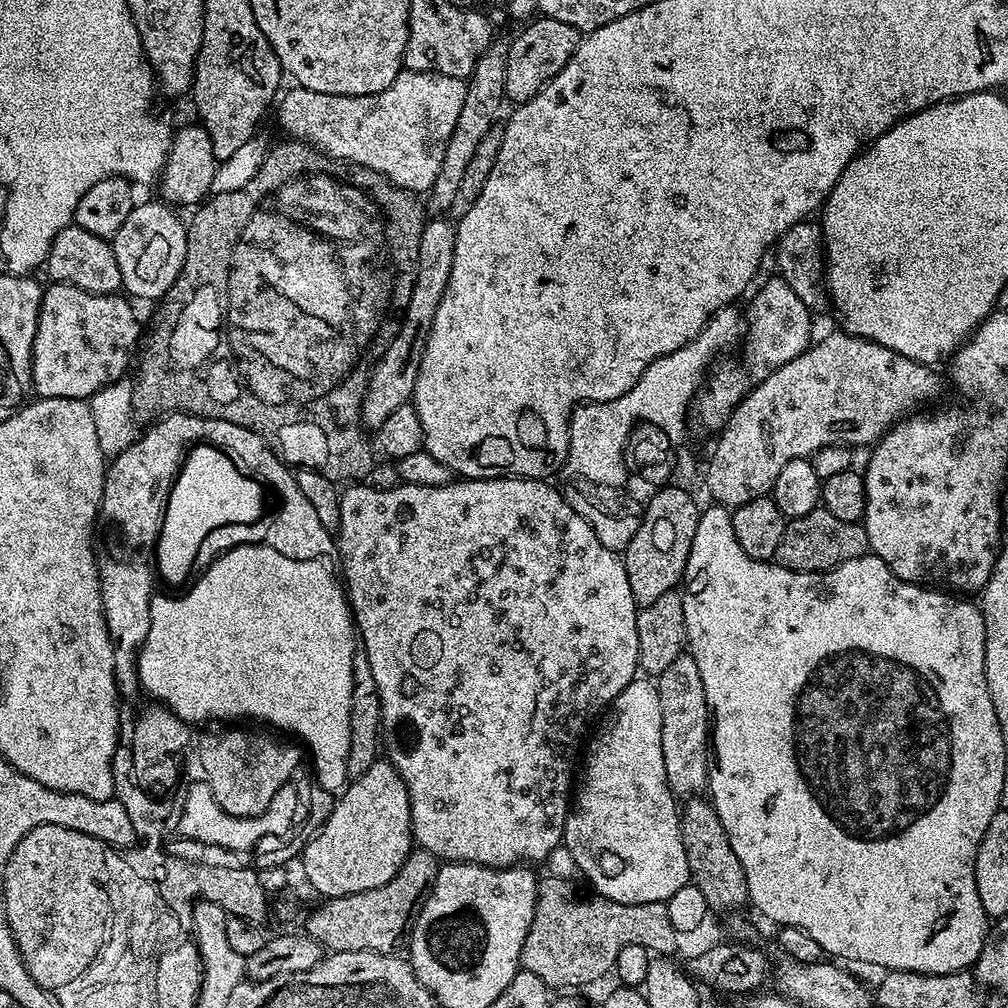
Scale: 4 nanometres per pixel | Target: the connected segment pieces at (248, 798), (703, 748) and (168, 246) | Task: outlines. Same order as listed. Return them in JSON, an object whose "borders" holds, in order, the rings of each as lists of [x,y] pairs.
{"borders":[[[[208,730],[197,731],[200,733],[197,735],[195,733],[192,738],[192,747],[194,746],[196,760],[203,774],[201,777],[210,790],[214,802],[224,813],[232,817],[254,817],[266,812],[278,790],[287,787],[292,782],[291,778],[302,762],[302,754],[304,755],[301,745],[294,742],[286,745],[278,744],[270,736],[272,734],[266,730],[262,730],[264,732],[253,737],[242,730],[222,734],[204,731]]],[[[690,654],[674,658],[674,662],[660,673],[658,687],[662,702],[662,762],[666,766],[666,782],[677,798],[699,797],[708,787],[710,713],[706,690],[702,690],[702,674],[698,674],[698,662],[694,662]]],[[[163,202],[156,204],[137,203],[122,222],[122,230],[112,237],[110,243],[114,250],[114,258],[118,258],[118,270],[123,291],[129,297],[137,296],[140,300],[159,301],[170,290],[170,286],[178,278],[178,274],[184,265],[186,258],[186,246],[188,245],[188,230],[185,221],[175,216],[173,209]]]]}

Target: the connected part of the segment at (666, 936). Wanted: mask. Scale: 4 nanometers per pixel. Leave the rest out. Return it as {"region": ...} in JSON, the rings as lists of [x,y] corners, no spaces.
{"region":[[[548,876],[539,881],[536,889],[536,913],[526,942],[522,946],[520,967],[536,974],[549,989],[576,990],[579,984],[592,984],[616,967],[619,951],[624,946],[642,946],[661,956],[671,957],[676,951],[676,930],[670,922],[666,903],[646,902],[645,904],[623,904],[600,895],[595,890],[579,892],[568,880],[560,876]]]}

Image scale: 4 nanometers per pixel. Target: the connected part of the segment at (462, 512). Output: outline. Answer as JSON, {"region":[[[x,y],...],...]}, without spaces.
{"region":[[[495,476],[495,477],[494,477],[494,478],[490,478],[490,479],[489,479],[489,480],[465,480],[465,479],[463,479],[463,478],[460,478],[460,479],[457,479],[457,480],[456,480],[456,481],[455,481],[455,482],[453,482],[453,483],[451,483],[451,484],[447,484],[447,485],[446,485],[446,486],[410,486],[410,485],[409,485],[409,484],[405,484],[405,483],[403,483],[403,482],[401,482],[401,483],[399,483],[399,484],[397,484],[397,485],[396,485],[396,487],[394,487],[394,488],[373,488],[373,487],[372,487],[372,485],[371,485],[371,483],[368,483],[368,482],[352,482],[352,483],[349,483],[349,484],[348,484],[348,485],[347,485],[347,487],[345,487],[345,488],[348,488],[348,489],[346,489],[346,490],[345,490],[345,489],[343,489],[343,491],[341,491],[341,492],[340,492],[340,531],[339,531],[339,533],[338,533],[338,552],[339,552],[339,555],[340,555],[340,556],[341,556],[341,557],[342,557],[342,556],[343,556],[343,555],[344,555],[344,580],[343,580],[343,576],[342,576],[342,584],[343,584],[343,587],[344,587],[344,588],[345,588],[345,589],[346,589],[346,595],[347,595],[347,598],[348,598],[348,603],[349,603],[349,605],[350,605],[350,607],[351,607],[351,610],[352,610],[352,614],[353,614],[353,617],[354,617],[354,624],[355,624],[355,627],[356,627],[356,628],[357,628],[357,629],[358,629],[358,640],[359,640],[359,643],[360,643],[360,644],[361,644],[361,645],[362,645],[362,652],[363,652],[363,655],[364,655],[364,652],[365,652],[365,654],[366,654],[366,655],[368,655],[368,672],[369,672],[369,674],[370,674],[370,675],[372,675],[372,684],[373,684],[373,686],[374,686],[374,687],[376,687],[376,696],[377,696],[377,698],[378,698],[378,699],[380,699],[380,716],[381,716],[381,718],[382,718],[382,719],[384,719],[384,722],[383,722],[383,721],[382,721],[382,728],[383,728],[383,731],[384,731],[384,732],[385,732],[385,733],[386,733],[386,731],[388,731],[388,732],[393,732],[393,734],[394,734],[394,735],[396,735],[396,736],[401,736],[401,738],[402,738],[402,739],[404,739],[404,745],[402,745],[402,746],[401,746],[401,748],[396,748],[396,749],[394,749],[394,750],[393,750],[393,752],[392,752],[392,753],[390,753],[390,759],[391,759],[391,762],[392,762],[392,764],[393,764],[393,765],[394,765],[394,767],[395,767],[395,768],[396,768],[396,769],[397,769],[397,770],[398,770],[398,774],[399,774],[399,775],[400,775],[400,776],[401,776],[401,778],[403,778],[403,780],[404,780],[404,785],[405,785],[405,786],[406,786],[406,790],[407,790],[407,791],[408,791],[408,797],[409,797],[409,798],[410,798],[410,806],[411,806],[411,807],[412,807],[412,835],[413,835],[413,837],[414,837],[414,840],[415,840],[415,843],[416,843],[416,844],[417,844],[417,845],[419,845],[419,847],[420,847],[420,848],[421,848],[421,849],[423,849],[423,851],[426,851],[426,852],[429,852],[429,853],[430,853],[430,854],[434,854],[434,855],[435,855],[435,856],[436,856],[436,859],[437,859],[437,860],[439,860],[439,861],[441,861],[441,862],[455,862],[455,863],[458,863],[458,864],[481,864],[481,865],[482,865],[482,866],[486,866],[486,867],[487,867],[487,868],[511,868],[511,867],[513,867],[513,866],[520,866],[520,865],[523,865],[523,864],[524,864],[524,863],[525,863],[525,862],[532,862],[532,861],[528,861],[528,860],[544,860],[544,859],[546,859],[546,858],[547,858],[547,856],[548,856],[548,855],[550,855],[550,854],[551,854],[551,852],[552,852],[552,851],[554,851],[554,850],[555,850],[555,848],[556,848],[556,847],[557,847],[557,848],[558,848],[558,849],[559,849],[559,848],[560,848],[560,847],[561,847],[561,844],[562,844],[562,841],[563,841],[563,838],[564,838],[564,827],[565,827],[565,826],[566,826],[566,822],[567,822],[567,821],[568,821],[568,818],[569,818],[569,815],[570,815],[570,797],[571,797],[571,796],[572,796],[572,795],[573,795],[573,792],[574,792],[574,776],[573,776],[573,780],[572,780],[572,767],[574,767],[574,766],[575,766],[575,764],[578,764],[578,756],[577,756],[577,760],[576,760],[576,751],[578,751],[578,750],[579,750],[579,748],[580,748],[580,751],[581,751],[581,748],[582,748],[582,741],[583,741],[583,740],[584,740],[584,739],[585,739],[585,736],[584,736],[584,731],[586,731],[586,730],[587,730],[587,728],[588,728],[588,723],[590,723],[590,722],[591,722],[591,720],[592,720],[592,719],[594,719],[594,718],[595,718],[595,716],[596,716],[596,715],[598,715],[598,714],[599,714],[599,712],[600,712],[600,711],[602,711],[602,710],[603,710],[603,708],[605,708],[605,709],[607,709],[607,708],[608,708],[608,707],[609,707],[609,705],[611,705],[611,702],[612,702],[612,700],[613,700],[613,699],[614,699],[614,698],[618,698],[618,694],[622,694],[622,690],[626,690],[626,686],[627,686],[627,685],[628,685],[628,684],[629,684],[629,683],[630,683],[630,681],[631,681],[631,680],[634,680],[634,679],[637,679],[637,676],[638,676],[638,669],[639,669],[639,666],[640,666],[640,659],[639,659],[639,658],[638,658],[638,626],[637,626],[637,625],[636,625],[636,613],[637,613],[637,611],[638,611],[638,605],[637,605],[637,602],[636,602],[636,599],[635,599],[635,598],[634,598],[634,594],[630,594],[630,578],[626,578],[626,570],[625,570],[625,569],[624,569],[624,562],[623,562],[623,559],[621,559],[621,557],[620,557],[620,556],[619,556],[619,555],[617,555],[617,553],[615,553],[615,552],[613,552],[613,551],[612,551],[612,549],[611,549],[611,548],[607,548],[607,547],[606,547],[606,546],[602,546],[602,542],[601,542],[601,541],[600,541],[600,539],[599,539],[599,538],[598,538],[598,534],[594,534],[594,530],[593,530],[593,529],[592,529],[592,527],[591,527],[591,526],[590,526],[590,522],[586,522],[586,518],[582,518],[582,517],[581,517],[581,516],[580,516],[580,515],[578,515],[578,513],[577,513],[577,512],[576,512],[576,511],[574,511],[574,510],[573,510],[573,508],[572,508],[572,507],[571,507],[571,506],[570,506],[570,502],[566,502],[566,498],[565,498],[565,497],[564,497],[564,494],[563,494],[563,491],[561,491],[561,489],[560,489],[560,488],[559,488],[559,487],[557,487],[557,488],[555,488],[555,486],[554,486],[554,485],[552,485],[552,482],[549,482],[549,481],[548,481],[548,480],[547,480],[547,479],[542,479],[542,480],[527,480],[527,478],[525,478],[525,476]]]}

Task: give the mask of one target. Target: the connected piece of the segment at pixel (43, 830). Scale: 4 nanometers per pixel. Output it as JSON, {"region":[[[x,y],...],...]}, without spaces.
{"region":[[[34,826],[34,830],[14,846],[2,870],[6,922],[14,934],[14,942],[30,978],[47,992],[54,994],[64,986],[64,980],[74,982],[74,978],[81,976],[102,950],[112,929],[112,898],[116,895],[116,887],[113,887],[112,868],[108,868],[108,851],[104,852],[107,846],[98,838],[66,826]]]}

